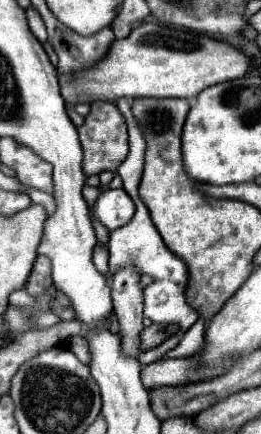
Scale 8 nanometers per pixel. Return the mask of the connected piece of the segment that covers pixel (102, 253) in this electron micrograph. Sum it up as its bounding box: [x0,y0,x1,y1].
[94,246,110,276]

